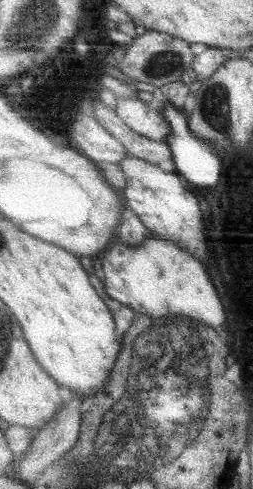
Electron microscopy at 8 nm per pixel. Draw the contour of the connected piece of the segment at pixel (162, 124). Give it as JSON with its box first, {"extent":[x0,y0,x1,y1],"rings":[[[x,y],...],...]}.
{"extent":[116,97,172,142],"rings":[[[117,97],[116,109],[133,131],[149,139],[166,142],[172,132],[170,122],[165,115],[159,115],[153,103],[147,104],[137,97]]]}

